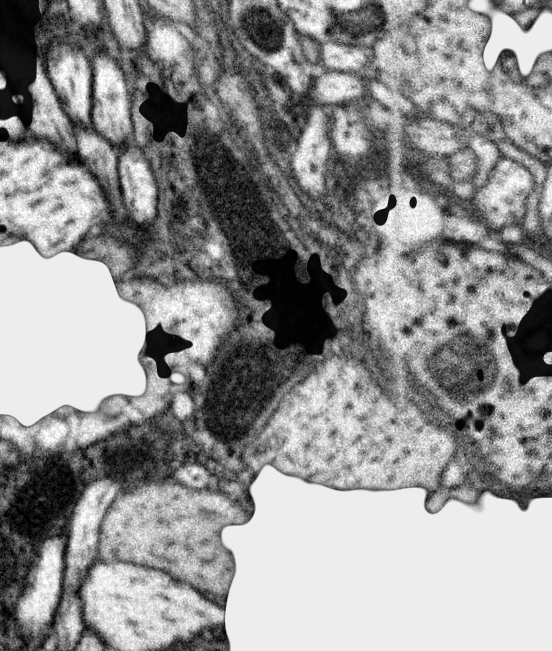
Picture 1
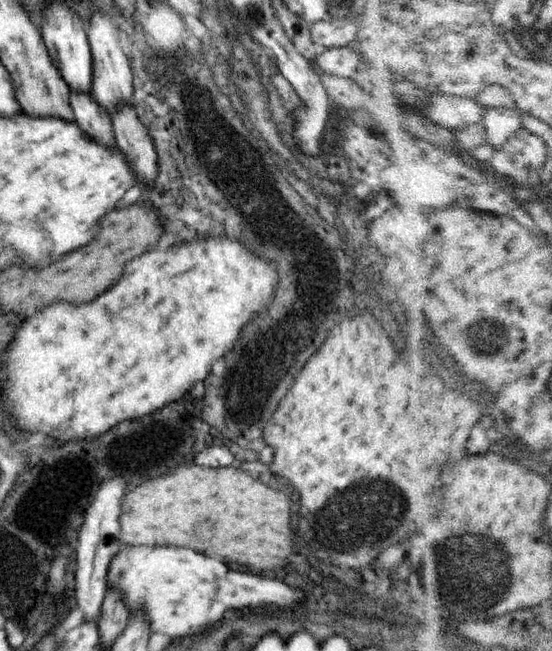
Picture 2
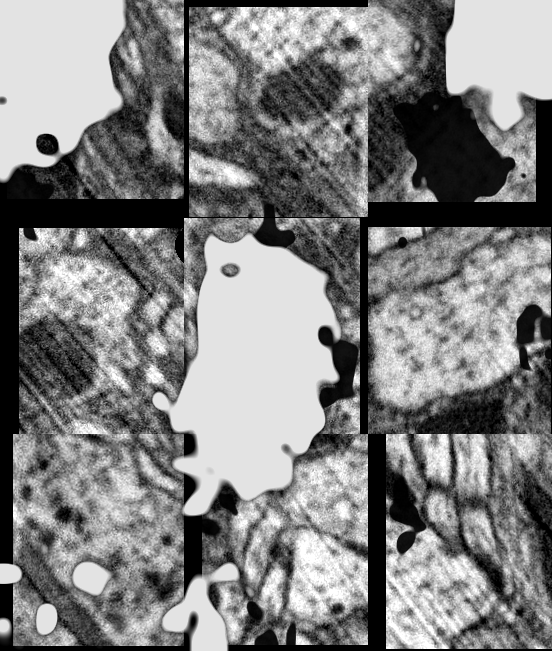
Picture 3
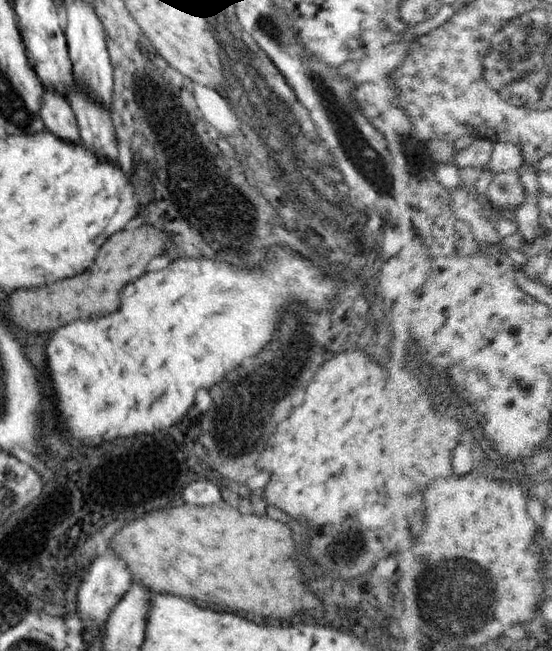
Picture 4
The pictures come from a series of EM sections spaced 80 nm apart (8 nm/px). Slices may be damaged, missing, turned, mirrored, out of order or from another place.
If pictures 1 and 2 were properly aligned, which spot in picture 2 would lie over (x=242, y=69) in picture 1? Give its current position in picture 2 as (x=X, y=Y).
(x=238, y=51)

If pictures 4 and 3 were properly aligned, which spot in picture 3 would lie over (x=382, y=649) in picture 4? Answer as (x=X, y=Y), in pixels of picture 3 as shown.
(x=335, y=200)

